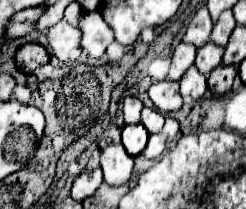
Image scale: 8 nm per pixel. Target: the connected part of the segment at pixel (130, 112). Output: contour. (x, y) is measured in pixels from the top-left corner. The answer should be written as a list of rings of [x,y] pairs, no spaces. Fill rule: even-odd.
[[[127,96],[123,100],[123,116],[125,116],[125,124],[139,124],[141,120],[141,110],[143,110],[143,102],[135,96]]]

